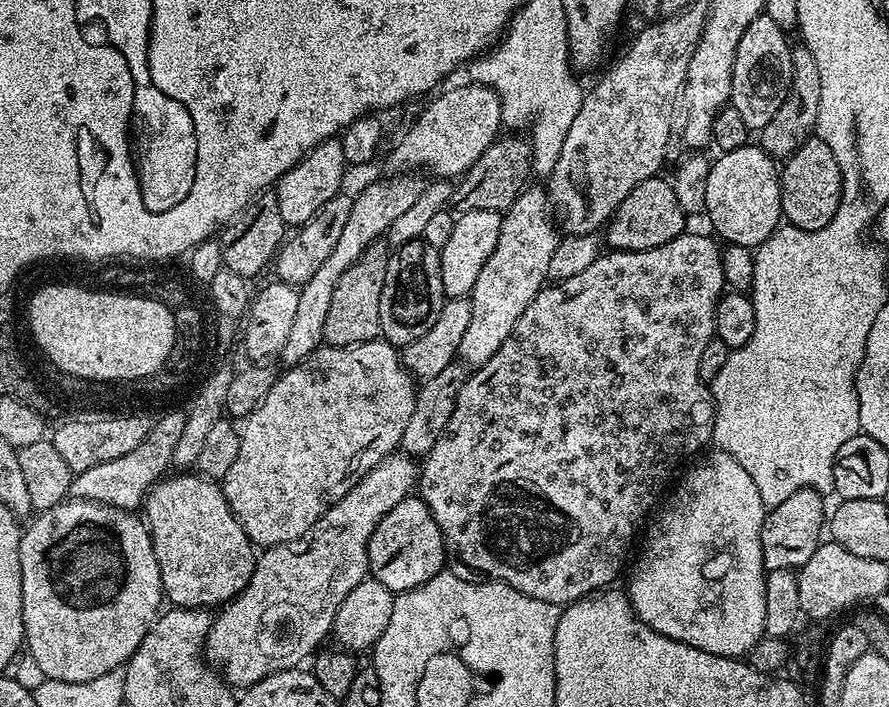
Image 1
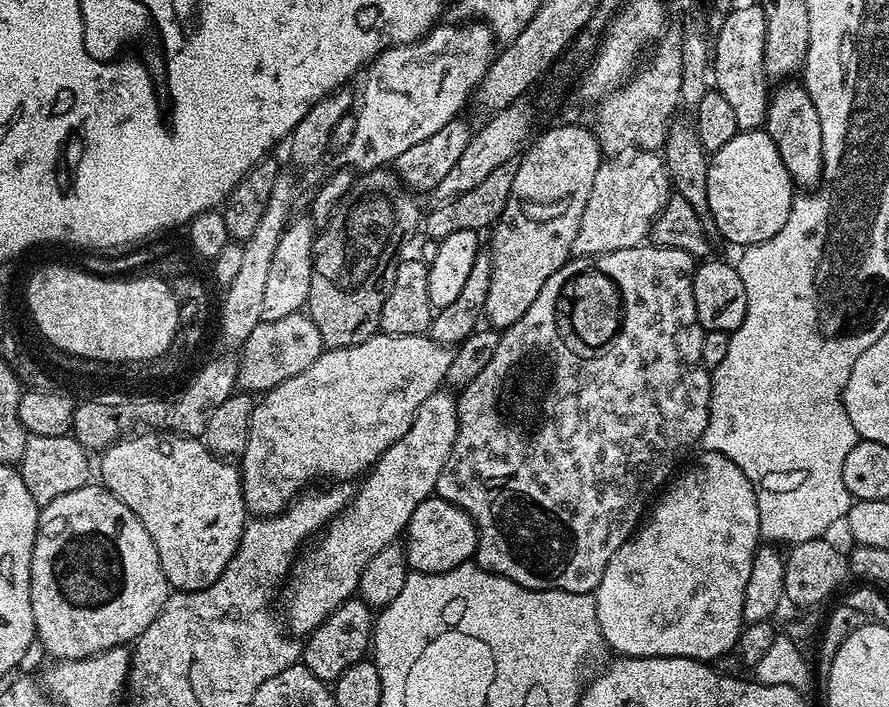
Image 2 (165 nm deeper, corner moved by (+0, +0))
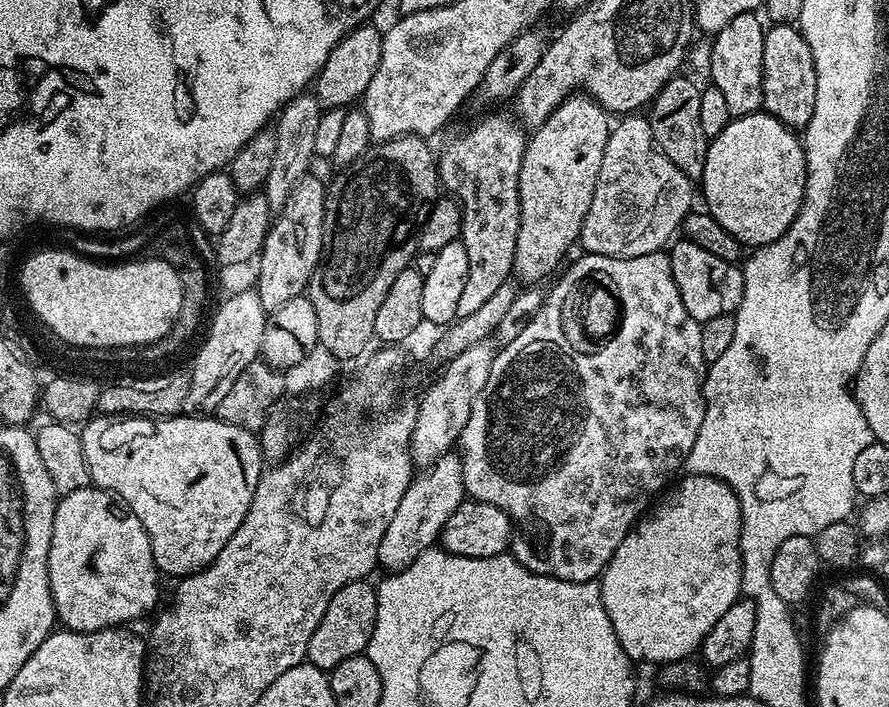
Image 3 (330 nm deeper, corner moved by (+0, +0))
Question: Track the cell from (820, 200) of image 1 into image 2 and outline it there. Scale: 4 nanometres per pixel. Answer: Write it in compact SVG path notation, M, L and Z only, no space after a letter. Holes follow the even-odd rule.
M784 82L771 93L768 102L766 131L774 142L793 185L800 190L812 190L824 176L822 158L822 122L818 122L818 110L803 86L796 82Z

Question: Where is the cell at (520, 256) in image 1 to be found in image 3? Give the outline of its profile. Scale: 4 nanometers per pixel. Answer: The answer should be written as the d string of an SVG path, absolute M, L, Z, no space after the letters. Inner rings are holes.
M573 94L564 99L556 107L554 114L550 114L550 118L546 118L546 122L542 122L542 126L527 137L522 170L518 174L520 225L512 263L515 279L521 285L539 285L539 280L546 279L552 271L555 273L561 267L560 259L571 250L572 244L574 248L579 241L586 210L590 210L590 198L594 198L598 170L602 170L602 154L606 150L609 131L610 116L604 111L604 107L587 94Z

